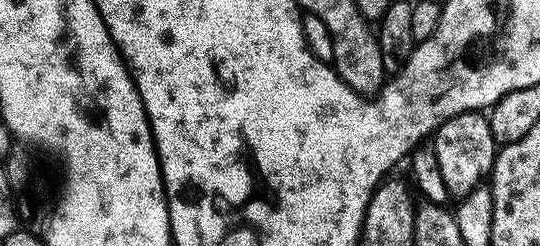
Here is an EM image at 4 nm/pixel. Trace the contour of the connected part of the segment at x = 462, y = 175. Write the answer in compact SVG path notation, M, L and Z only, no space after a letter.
M482 112L458 113L440 125L433 134L433 148L448 194L461 199L490 174L495 167L497 142L491 134L490 120Z

